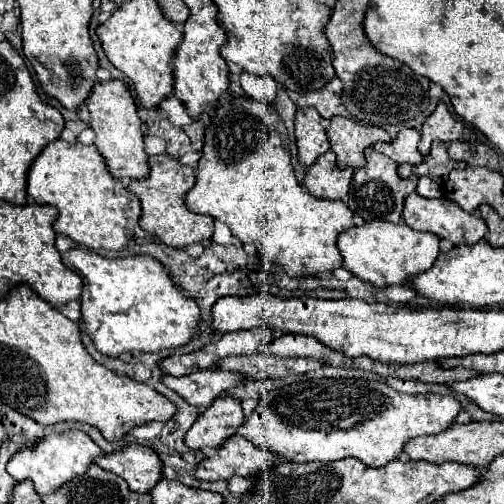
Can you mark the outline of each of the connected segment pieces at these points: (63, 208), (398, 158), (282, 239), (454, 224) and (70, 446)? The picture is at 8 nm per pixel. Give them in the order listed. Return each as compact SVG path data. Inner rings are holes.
M62 138L50 142L50 144L36 156L36 160L32 162L32 166L30 166L30 170L28 170L28 186L26 186L26 192L28 192L28 196L30 196L36 204L52 204L52 206L58 208L58 218L54 220L54 230L56 230L58 234L70 236L74 242L82 242L84 246L88 246L88 248L92 248L92 250L114 250L114 252L124 250L126 244L128 244L128 240L134 236L134 226L138 224L138 218L140 218L140 202L138 202L138 196L132 194L130 190L126 190L126 186L122 186L120 180L116 180L116 178L108 172L106 164L104 164L104 160L102 160L102 156L100 156L100 152L98 152L92 144L90 144L90 146L86 146L86 144L82 144L82 142L70 144L70 142L62 140Z
M404 128L398 132L398 136L392 142L388 142L388 144L378 142L374 146L374 150L386 154L396 164L412 164L414 166L414 164L422 162L422 154L418 152L418 142L420 142L420 132Z
M246 96L220 104L210 116L210 126L204 134L202 158L196 168L196 184L192 186L192 192L186 194L186 206L192 212L208 214L226 222L242 244L254 244L264 262L280 264L288 276L314 276L318 272L330 272L342 264L336 238L340 232L354 226L354 214L342 200L316 198L308 190L300 188L290 166L288 144L290 140L286 126L274 106L250 100Z
M412 192L406 196L406 202L404 202L404 214L402 214L402 220L414 228L414 230L422 230L422 232L432 232L440 238L446 238L450 240L454 246L458 244L476 244L480 242L488 228L486 228L486 222L476 216L476 214L468 214L464 212L458 204L454 204L452 200L448 198L438 198L438 200L430 200L430 198L422 198L418 192Z
M68 430L54 436L44 436L32 442L30 446L22 446L6 464L6 470L16 480L32 480L38 494L48 494L58 488L64 480L72 480L88 470L92 460L100 456L102 450L90 440L90 436L82 430Z

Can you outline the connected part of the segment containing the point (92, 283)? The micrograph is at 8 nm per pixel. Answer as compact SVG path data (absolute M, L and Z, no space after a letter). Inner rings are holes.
M72 248L62 252L62 262L84 276L80 294L84 332L102 354L158 352L178 348L194 336L200 322L200 308L170 280L156 258L138 254L110 260L92 250Z

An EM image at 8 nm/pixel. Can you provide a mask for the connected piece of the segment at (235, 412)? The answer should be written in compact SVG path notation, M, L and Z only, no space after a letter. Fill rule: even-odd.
M224 394L196 418L184 436L184 442L192 450L216 450L226 438L234 436L242 422L244 412L240 408L240 400L236 396Z

